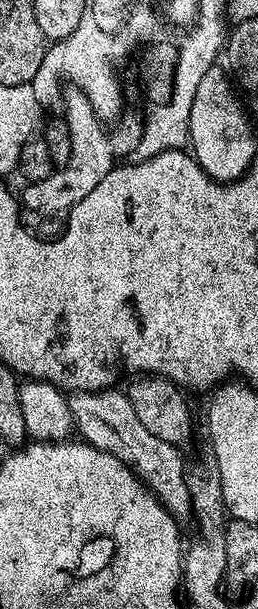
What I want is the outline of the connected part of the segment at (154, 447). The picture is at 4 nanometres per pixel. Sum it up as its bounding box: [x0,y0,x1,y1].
[69,388,194,522]

